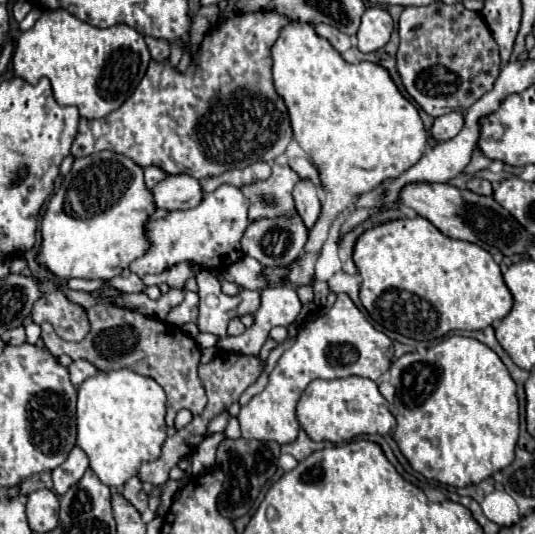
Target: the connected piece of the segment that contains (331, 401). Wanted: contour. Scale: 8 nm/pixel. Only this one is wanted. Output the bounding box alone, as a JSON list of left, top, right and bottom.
[297,376,395,444]

